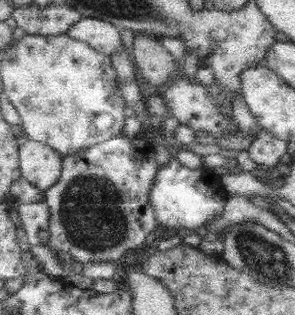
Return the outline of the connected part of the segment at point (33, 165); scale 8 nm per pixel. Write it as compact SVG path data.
M29 139L20 146L22 177L38 185L46 193L62 178L64 158L50 145Z

